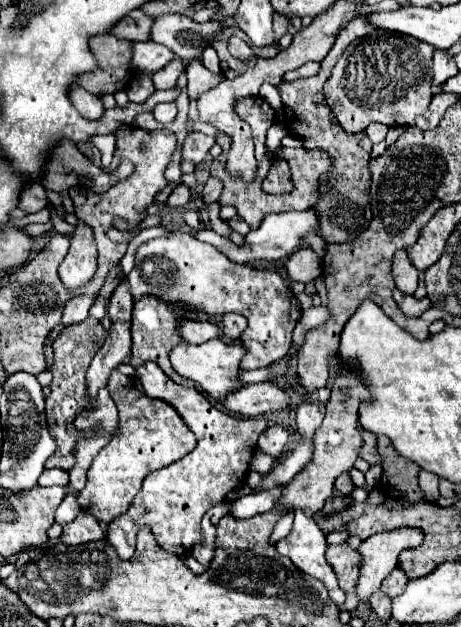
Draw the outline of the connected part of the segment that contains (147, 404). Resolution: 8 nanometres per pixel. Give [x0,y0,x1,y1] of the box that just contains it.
[78,370,196,524]

